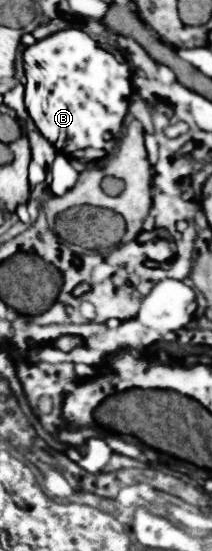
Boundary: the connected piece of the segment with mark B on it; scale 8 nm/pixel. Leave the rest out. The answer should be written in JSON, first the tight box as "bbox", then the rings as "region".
{"bbox":[24,29,132,153],"region":[[[64,29],[54,35],[36,41],[24,49],[24,103],[28,115],[32,117],[38,131],[56,147],[60,153],[72,153],[76,149],[102,149],[110,151],[122,129],[122,119],[128,109],[128,99],[132,95],[132,71],[128,65],[120,63],[112,53],[104,51],[94,39],[90,39],[82,29]]]}

